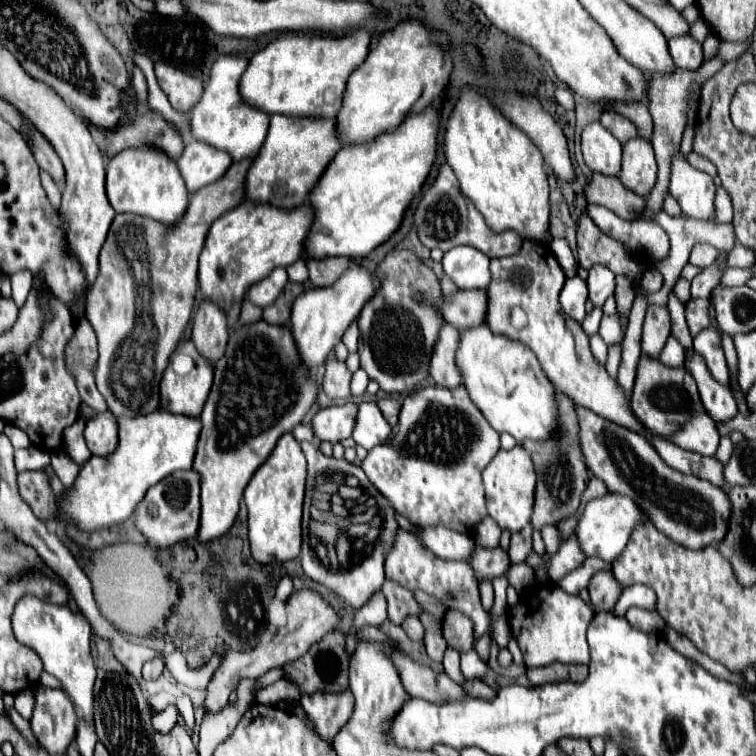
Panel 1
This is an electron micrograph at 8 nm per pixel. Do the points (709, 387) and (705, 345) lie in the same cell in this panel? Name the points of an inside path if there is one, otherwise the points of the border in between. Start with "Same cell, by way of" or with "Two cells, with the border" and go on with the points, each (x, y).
Two cells, with the border (693, 346), (700, 355), (704, 356), (708, 369), (711, 369), (714, 379), (729, 385)

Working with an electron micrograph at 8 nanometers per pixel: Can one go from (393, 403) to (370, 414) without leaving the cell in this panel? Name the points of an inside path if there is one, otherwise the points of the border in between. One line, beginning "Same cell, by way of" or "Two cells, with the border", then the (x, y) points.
Two cells, with the border (376, 400), (378, 407), (380, 408), (380, 411), (382, 411), (382, 415), (384, 415), (384, 417), (391, 423), (391, 426), (393, 426)

